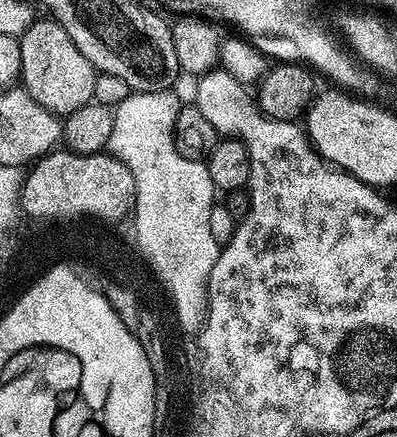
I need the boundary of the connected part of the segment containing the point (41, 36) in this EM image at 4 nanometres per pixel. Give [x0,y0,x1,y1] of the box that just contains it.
[19,18,99,117]

